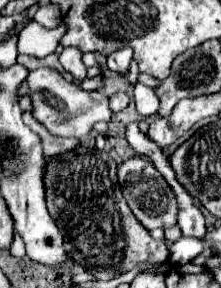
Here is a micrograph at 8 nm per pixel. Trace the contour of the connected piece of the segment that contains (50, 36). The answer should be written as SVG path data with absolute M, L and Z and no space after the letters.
M31 21L19 33L17 49L23 55L47 57L47 55L55 53L57 45L61 41L61 35L65 35L65 33L67 33L67 27L63 27L63 25L59 25L55 29L46 29L35 21Z

